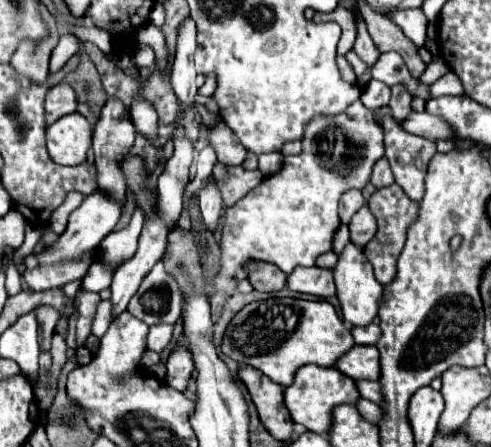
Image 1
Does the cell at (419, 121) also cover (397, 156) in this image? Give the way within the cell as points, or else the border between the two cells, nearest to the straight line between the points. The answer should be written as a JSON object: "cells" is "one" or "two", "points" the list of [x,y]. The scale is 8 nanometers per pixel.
{"cells":"two","points":[[399,123],[400,128],[403,128],[406,132],[409,132],[410,134],[415,134],[416,136],[429,138],[431,141],[436,141]]}

